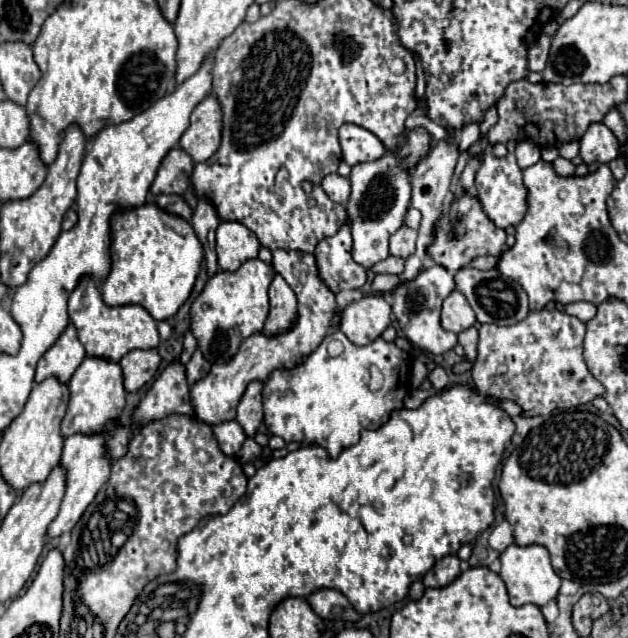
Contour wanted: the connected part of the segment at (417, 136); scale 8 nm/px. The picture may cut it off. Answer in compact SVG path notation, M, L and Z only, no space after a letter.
M406 129L406 143L402 143L402 147L398 147L396 151L388 151L386 157L374 163L360 163L352 167L352 195L346 205L348 219L352 221L352 257L366 269L372 269L382 259L388 259L388 239L398 227L402 227L404 215L410 207L410 183L406 177L406 169L420 163L422 155L430 149L432 135L426 129Z

